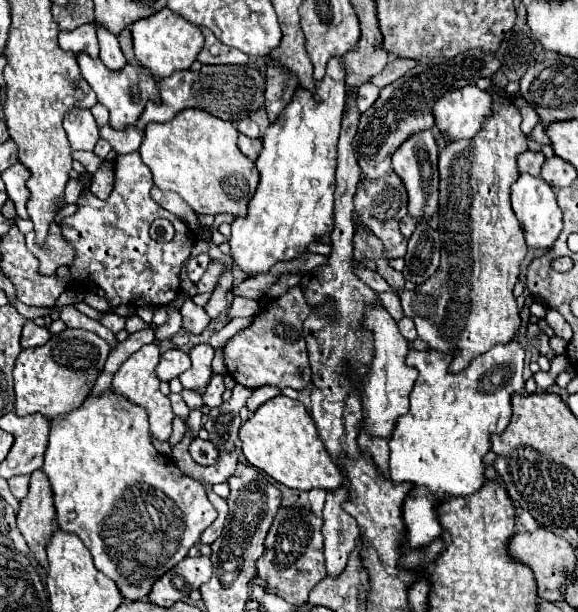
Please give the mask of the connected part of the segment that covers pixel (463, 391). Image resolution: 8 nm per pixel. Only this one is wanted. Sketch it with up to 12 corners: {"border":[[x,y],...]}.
{"border":[[517,337],[451,373],[407,353],[409,411],[389,477],[413,483],[405,547],[443,531],[435,507],[485,479],[489,435],[525,393]]}

